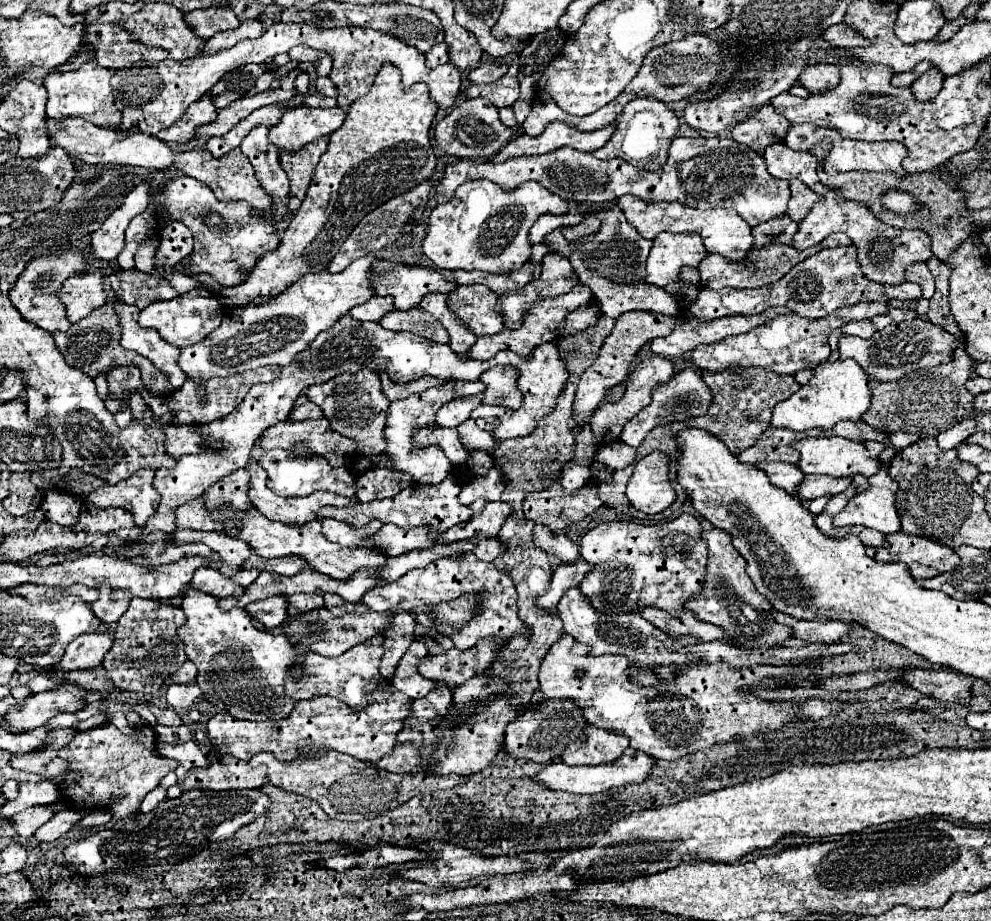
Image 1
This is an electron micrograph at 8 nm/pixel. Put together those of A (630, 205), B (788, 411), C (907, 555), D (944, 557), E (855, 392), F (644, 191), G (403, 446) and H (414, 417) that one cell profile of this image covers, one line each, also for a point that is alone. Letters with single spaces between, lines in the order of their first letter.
A
B E
C D
F
G H

